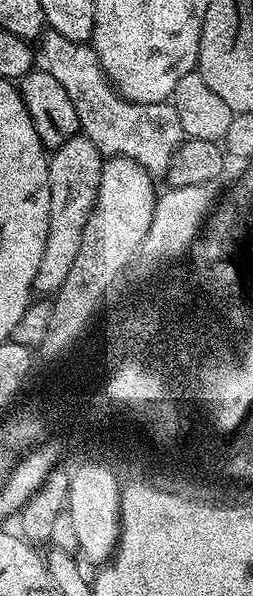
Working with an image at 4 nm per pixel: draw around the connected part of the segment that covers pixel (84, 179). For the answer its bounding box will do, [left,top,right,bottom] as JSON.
[35,134,103,293]

